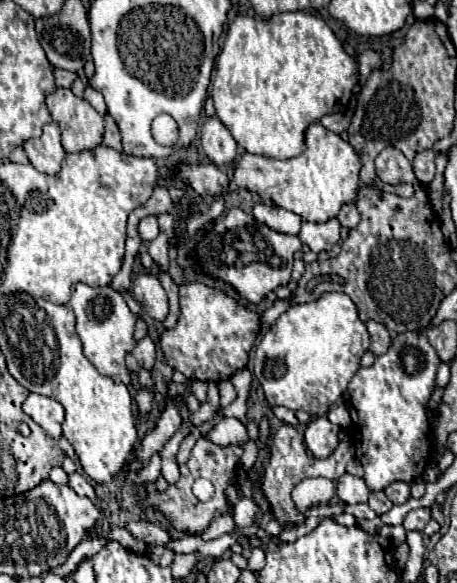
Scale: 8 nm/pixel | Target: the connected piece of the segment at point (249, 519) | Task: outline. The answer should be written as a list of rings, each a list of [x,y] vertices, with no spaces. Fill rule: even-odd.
[[[241,497],[235,505],[233,519],[237,527],[251,527],[255,521],[255,515],[259,513],[259,505],[253,497]]]

